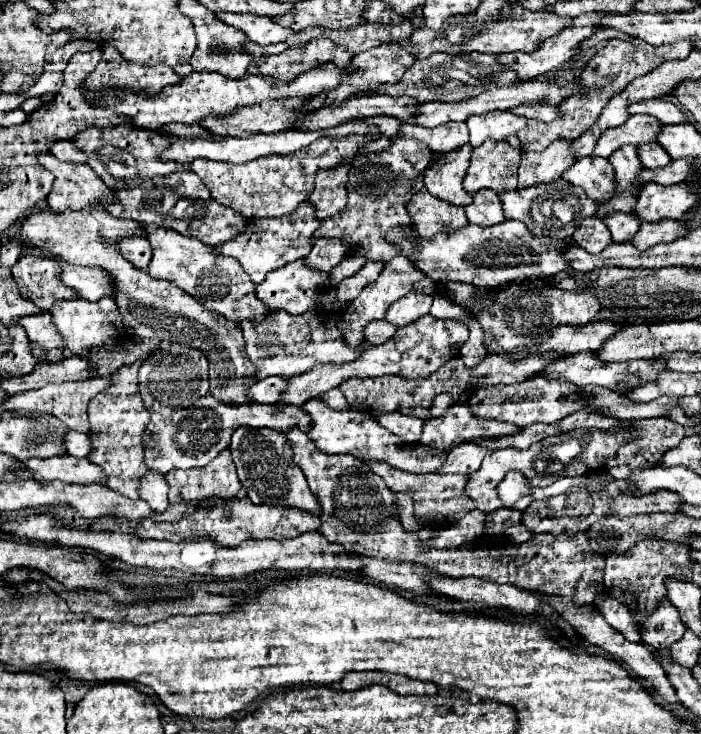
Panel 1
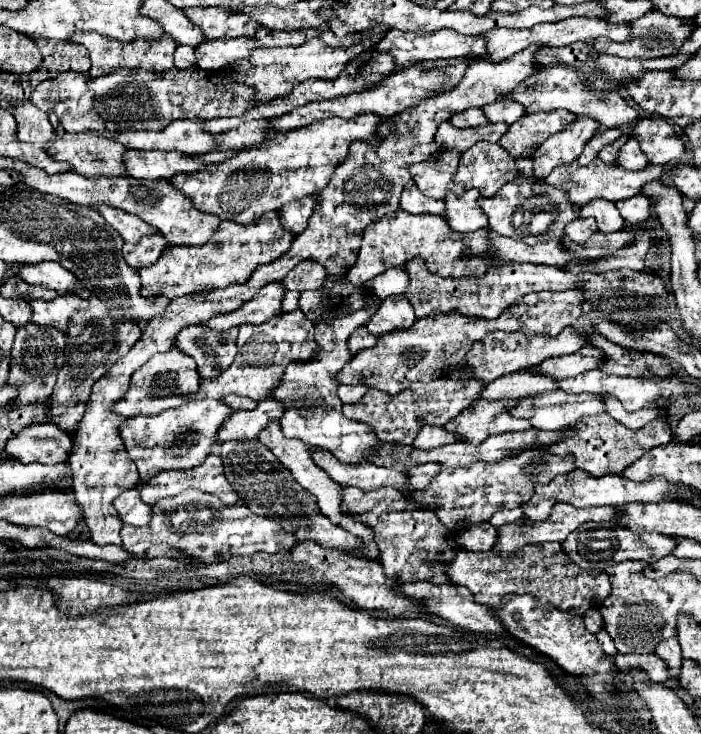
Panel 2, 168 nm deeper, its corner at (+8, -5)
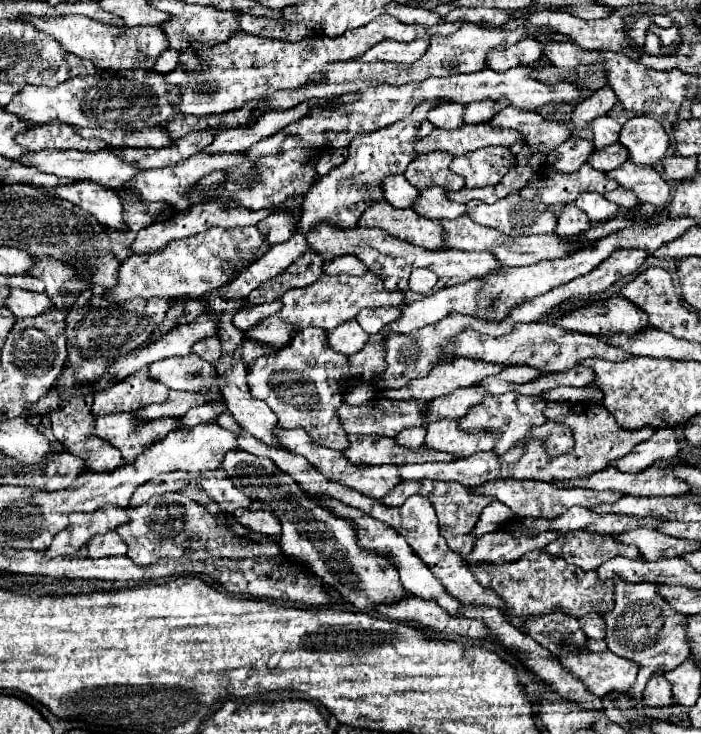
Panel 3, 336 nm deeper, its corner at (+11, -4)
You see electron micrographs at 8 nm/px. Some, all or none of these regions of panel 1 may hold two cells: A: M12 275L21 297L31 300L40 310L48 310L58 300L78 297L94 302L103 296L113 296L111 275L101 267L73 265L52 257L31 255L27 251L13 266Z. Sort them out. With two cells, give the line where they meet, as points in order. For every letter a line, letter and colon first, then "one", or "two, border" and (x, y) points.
A: two, border (60, 262), (59, 279), (77, 296)

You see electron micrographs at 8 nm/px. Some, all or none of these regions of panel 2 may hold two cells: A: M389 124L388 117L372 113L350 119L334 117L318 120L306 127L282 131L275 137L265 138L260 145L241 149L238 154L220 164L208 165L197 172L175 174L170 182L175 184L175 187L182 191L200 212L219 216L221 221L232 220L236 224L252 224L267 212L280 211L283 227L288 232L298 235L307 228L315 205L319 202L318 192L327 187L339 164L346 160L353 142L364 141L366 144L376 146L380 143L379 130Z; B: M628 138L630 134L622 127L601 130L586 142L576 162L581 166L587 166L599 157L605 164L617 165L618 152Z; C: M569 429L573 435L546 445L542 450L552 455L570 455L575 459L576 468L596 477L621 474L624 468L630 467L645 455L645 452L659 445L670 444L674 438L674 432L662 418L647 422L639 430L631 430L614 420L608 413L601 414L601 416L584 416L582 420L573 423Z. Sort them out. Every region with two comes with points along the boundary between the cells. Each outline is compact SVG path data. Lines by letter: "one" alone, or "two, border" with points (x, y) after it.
A: two, border (317, 195), (310, 194), (293, 200), (281, 211)
B: two, border (625, 133), (606, 145), (598, 153), (598, 156)
C: one

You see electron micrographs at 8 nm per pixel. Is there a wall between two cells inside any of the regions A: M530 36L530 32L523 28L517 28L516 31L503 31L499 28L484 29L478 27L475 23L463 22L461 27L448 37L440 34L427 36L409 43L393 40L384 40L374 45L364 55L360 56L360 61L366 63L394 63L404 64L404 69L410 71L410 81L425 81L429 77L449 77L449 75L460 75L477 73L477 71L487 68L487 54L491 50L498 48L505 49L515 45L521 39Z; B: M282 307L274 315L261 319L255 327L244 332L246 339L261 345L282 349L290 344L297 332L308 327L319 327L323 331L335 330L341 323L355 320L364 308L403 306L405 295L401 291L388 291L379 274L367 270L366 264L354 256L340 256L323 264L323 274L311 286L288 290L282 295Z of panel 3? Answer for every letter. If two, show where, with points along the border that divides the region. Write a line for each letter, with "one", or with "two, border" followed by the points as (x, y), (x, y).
A: two, border (430, 36), (423, 53), (413, 62), (404, 64)
B: two, border (366, 269), (359, 275), (350, 273), (323, 274)

